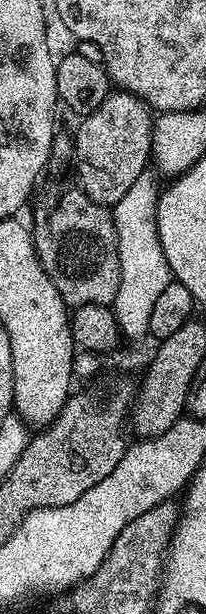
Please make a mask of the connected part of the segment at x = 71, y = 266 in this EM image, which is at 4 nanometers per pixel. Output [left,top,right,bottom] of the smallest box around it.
[33,189,119,308]

